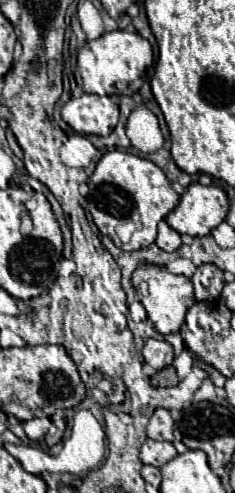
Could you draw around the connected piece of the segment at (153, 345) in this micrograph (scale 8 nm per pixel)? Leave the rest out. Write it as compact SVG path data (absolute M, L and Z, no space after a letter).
M149 338L143 346L143 358L155 370L163 370L165 366L169 366L173 362L173 346L165 340Z

